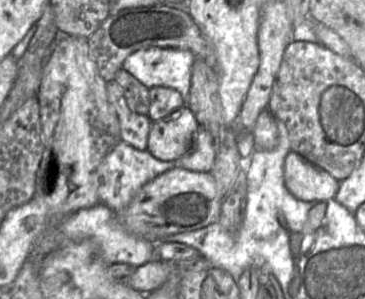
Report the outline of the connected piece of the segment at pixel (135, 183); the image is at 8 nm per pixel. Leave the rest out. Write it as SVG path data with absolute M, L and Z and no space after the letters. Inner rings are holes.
M121 140L104 158L97 169L97 193L100 203L115 212L121 212L128 207L144 184L176 166L179 166L178 162L157 159L148 150L138 150Z

